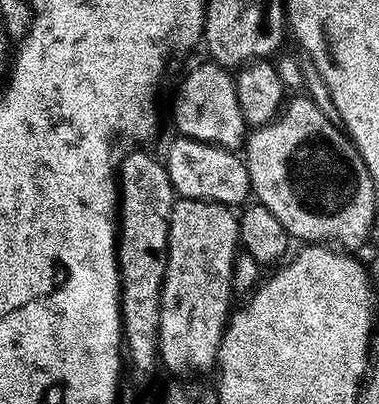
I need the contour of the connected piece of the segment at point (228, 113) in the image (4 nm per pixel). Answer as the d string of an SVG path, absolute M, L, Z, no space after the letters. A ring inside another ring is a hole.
M205 59L195 66L179 85L173 107L173 119L180 136L206 141L216 146L238 150L248 136L247 121L243 118L244 102L235 90L235 77L224 66Z

